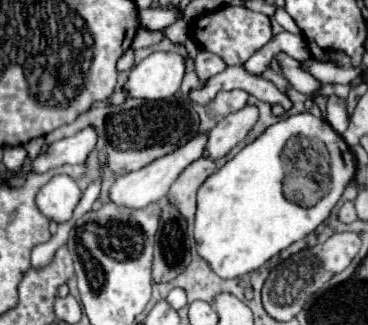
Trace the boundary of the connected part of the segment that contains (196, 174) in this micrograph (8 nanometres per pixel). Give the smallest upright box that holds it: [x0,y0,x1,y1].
[168,158,216,220]

